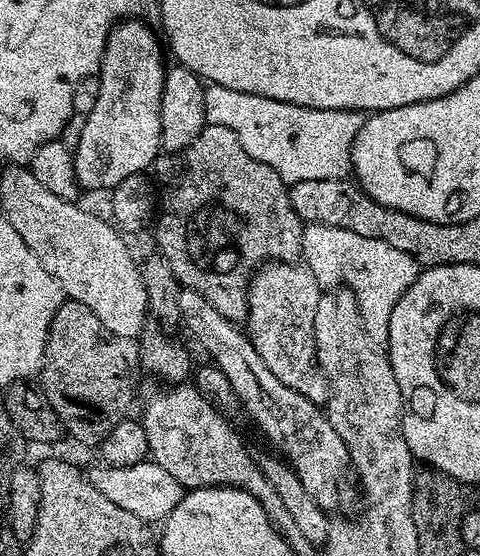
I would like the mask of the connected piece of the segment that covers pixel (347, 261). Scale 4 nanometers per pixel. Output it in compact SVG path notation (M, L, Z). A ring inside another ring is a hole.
M324 223L306 225L302 230L302 252L305 264L309 265L312 275L318 277L319 285L323 287L345 287L353 291L360 316L373 344L382 347L388 339L388 323L392 319L392 311L396 311L396 303L412 287L418 277L420 266L412 259L412 255L404 255L404 251L396 251L392 243L384 243L380 239L367 239L365 235L356 235L356 231L344 231L344 227L328 227Z

